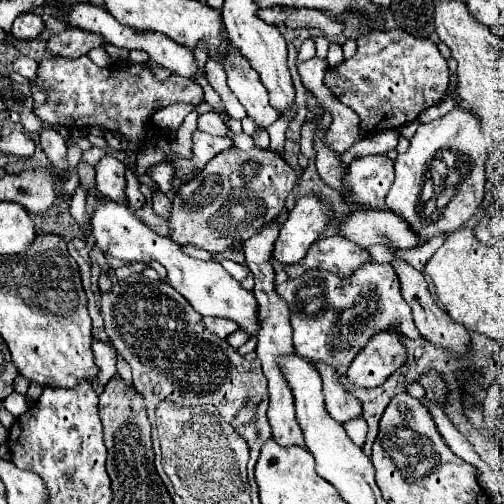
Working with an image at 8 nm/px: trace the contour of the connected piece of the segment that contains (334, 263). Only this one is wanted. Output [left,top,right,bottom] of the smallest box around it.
[284,235,372,278]

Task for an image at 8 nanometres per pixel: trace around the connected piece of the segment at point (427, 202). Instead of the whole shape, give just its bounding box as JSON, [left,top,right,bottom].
[386,108,486,242]

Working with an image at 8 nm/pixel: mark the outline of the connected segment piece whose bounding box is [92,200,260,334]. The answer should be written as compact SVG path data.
M114 200L100 202L98 210L92 214L92 228L94 240L104 254L112 254L124 262L158 260L168 272L168 284L178 294L182 294L196 312L200 312L202 316L230 318L248 334L258 334L258 304L254 300L254 294L244 290L240 282L236 282L220 264L186 256L176 242L154 234L128 210L128 206Z

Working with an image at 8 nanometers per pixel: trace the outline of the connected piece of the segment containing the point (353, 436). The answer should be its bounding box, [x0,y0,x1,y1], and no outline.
[344,416,366,448]

